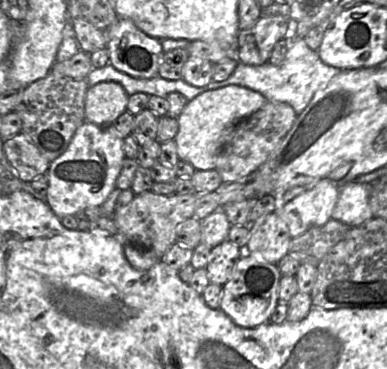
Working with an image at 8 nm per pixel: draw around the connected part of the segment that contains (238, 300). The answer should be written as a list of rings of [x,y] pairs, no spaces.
[[[244,254],[236,263],[230,279],[222,286],[220,310],[238,326],[254,328],[270,322],[279,301],[278,292],[282,274],[277,266],[255,254]]]

